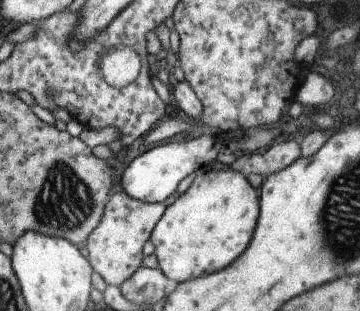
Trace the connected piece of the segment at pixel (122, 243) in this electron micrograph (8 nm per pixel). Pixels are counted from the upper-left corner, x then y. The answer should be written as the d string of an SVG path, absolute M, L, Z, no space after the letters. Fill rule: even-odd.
M125 191L110 198L106 216L103 216L102 223L85 244L90 252L90 261L96 272L102 275L108 284L121 287L144 266L145 247L159 226L161 218L165 216L167 206L168 203L150 203L137 200Z

